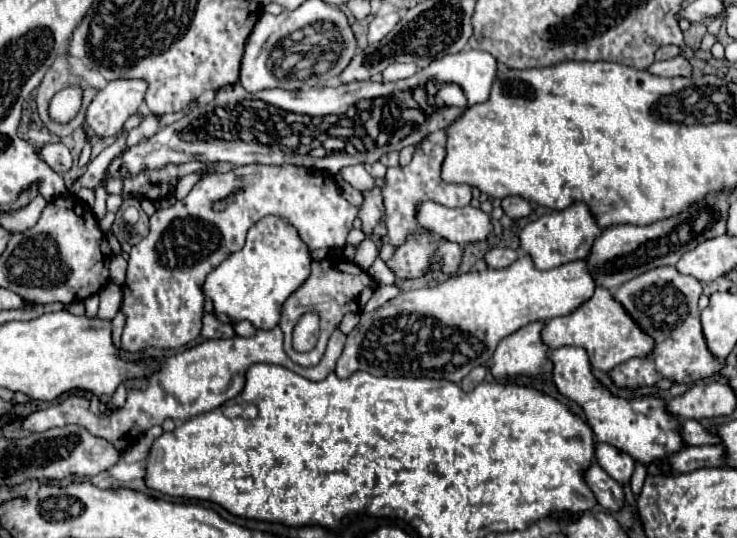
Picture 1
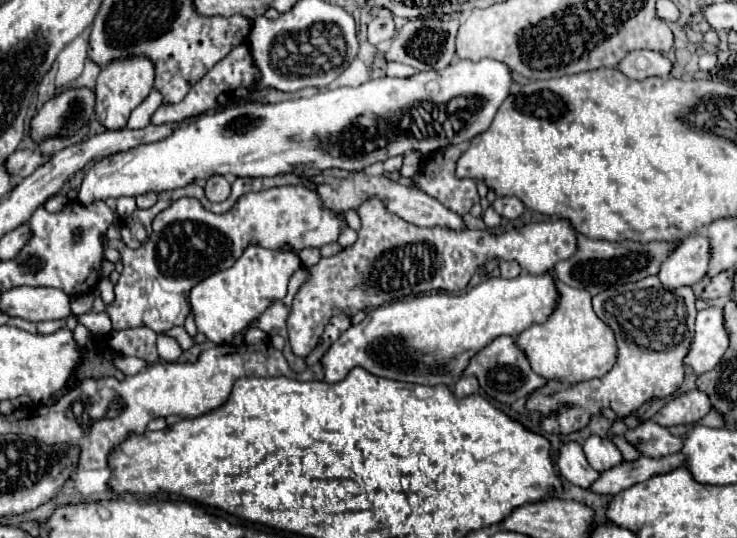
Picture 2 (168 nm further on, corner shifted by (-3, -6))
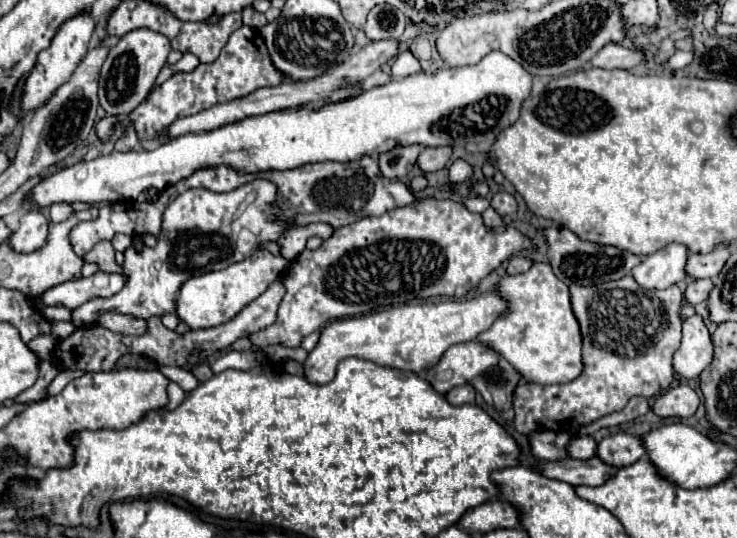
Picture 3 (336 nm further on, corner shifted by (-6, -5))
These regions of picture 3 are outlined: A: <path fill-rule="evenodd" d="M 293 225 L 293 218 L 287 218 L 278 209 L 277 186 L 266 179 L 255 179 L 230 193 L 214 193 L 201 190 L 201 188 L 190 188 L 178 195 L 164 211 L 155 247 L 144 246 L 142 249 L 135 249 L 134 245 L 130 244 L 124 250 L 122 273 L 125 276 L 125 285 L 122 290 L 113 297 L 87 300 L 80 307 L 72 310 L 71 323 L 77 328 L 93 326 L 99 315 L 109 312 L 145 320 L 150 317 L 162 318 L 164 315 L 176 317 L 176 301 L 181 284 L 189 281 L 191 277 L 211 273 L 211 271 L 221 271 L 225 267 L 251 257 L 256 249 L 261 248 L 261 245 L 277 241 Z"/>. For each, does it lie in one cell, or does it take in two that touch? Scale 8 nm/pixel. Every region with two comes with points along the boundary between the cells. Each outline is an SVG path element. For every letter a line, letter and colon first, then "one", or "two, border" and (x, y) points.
A: one

